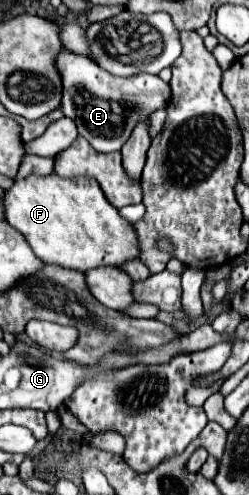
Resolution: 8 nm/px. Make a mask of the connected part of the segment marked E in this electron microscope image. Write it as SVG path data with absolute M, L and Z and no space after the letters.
M63 51L57 57L57 69L63 77L63 101L61 111L73 119L79 135L83 135L99 153L119 151L129 139L137 119L143 113L153 113L169 101L169 85L157 75L139 73L133 77L115 77L105 69L99 69L95 61Z

